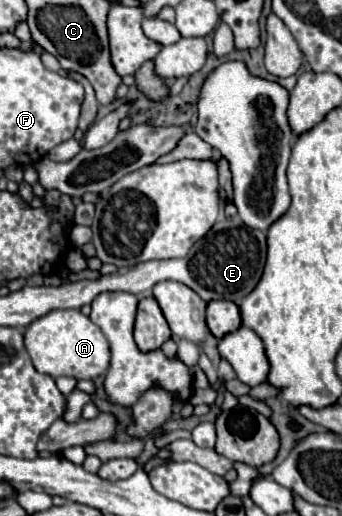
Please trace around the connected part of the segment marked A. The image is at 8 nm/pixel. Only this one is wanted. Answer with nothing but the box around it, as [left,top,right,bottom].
[23,309,109,379]

